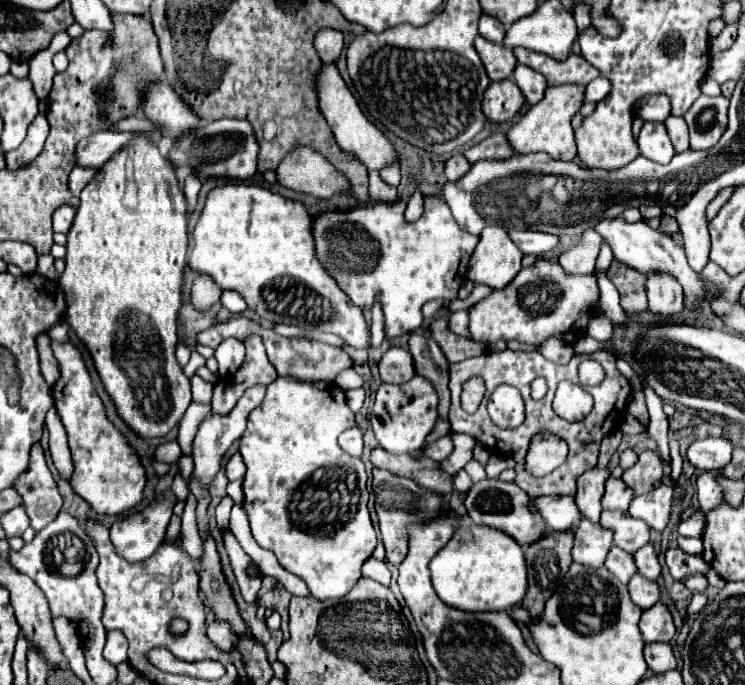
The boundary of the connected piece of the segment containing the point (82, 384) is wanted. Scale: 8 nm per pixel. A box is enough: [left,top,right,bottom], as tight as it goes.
[52,340,144,514]

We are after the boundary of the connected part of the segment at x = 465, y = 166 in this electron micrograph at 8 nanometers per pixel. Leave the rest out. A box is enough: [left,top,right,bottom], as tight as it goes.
[444,154,472,182]

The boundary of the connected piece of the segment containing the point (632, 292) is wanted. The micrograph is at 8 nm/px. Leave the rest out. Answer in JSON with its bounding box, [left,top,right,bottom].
[608,260,646,314]

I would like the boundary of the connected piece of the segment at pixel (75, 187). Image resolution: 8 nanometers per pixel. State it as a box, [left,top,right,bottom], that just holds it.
[70,166,98,196]

